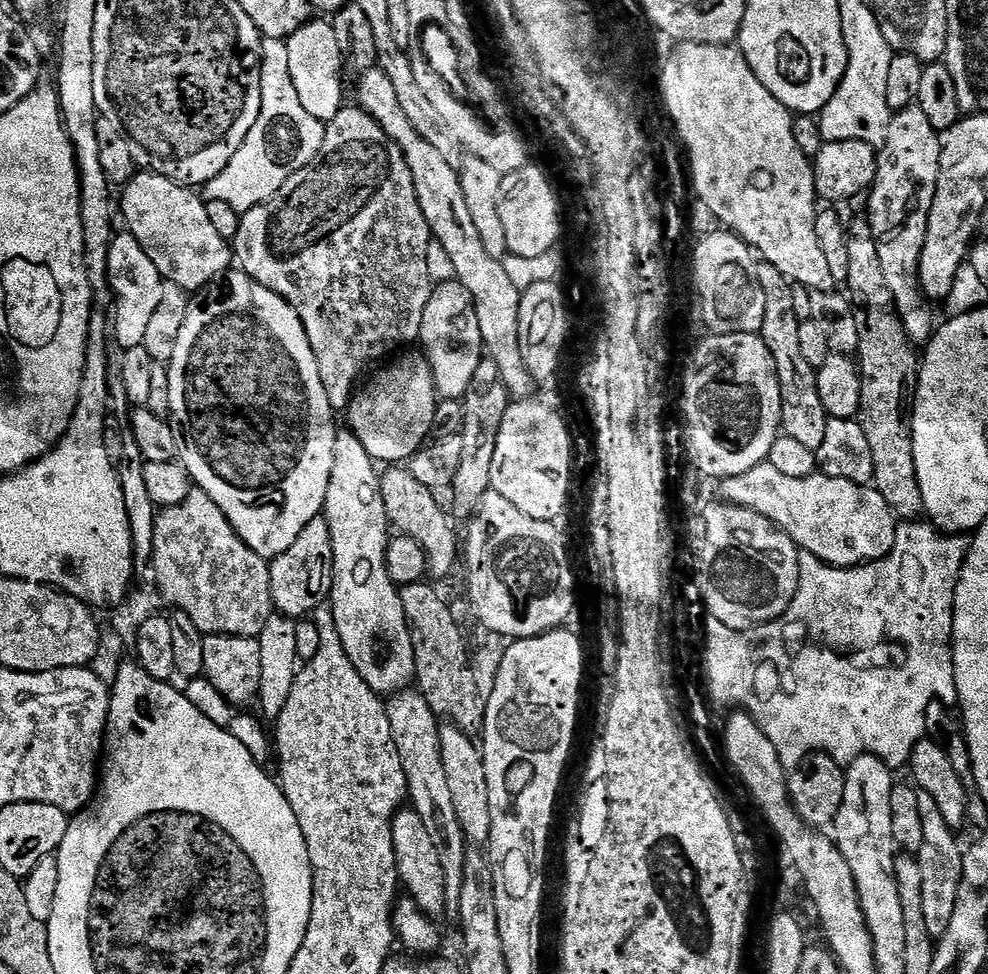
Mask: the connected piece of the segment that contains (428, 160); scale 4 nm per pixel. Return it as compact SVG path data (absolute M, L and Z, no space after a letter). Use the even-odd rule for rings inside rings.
M377 66L363 73L359 80L361 80L360 89L356 92L357 98L360 99L357 100L358 106L366 114L370 114L370 118L374 118L378 122L378 126L382 126L384 133L404 152L404 157L414 178L422 214L426 214L426 222L432 231L433 241L446 246L446 254L450 254L450 259L454 262L456 279L462 286L466 286L466 290L470 290L470 294L474 298L474 306L478 310L478 326L482 326L482 338L487 359L498 362L498 370L502 373L502 380L506 382L509 397L531 397L534 381L524 361L524 351L520 345L520 298L522 294L518 290L518 286L514 286L514 282L510 282L503 263L490 258L490 254L486 254L485 248L482 247L482 242L478 239L478 229L470 218L470 209L467 208L466 198L462 195L460 172L453 164L446 162L446 158L442 158L442 154L438 154L438 150L434 150L434 146L430 146L430 142L426 142L426 138L422 138L422 134L418 134L418 130L414 130L414 126L410 126L410 118L406 118L406 114L402 114L402 106L398 106L398 90L394 90L394 82L390 82L390 78L380 67Z

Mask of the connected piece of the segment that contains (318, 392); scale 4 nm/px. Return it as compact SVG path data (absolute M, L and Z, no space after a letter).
M232 270L223 278L200 289L188 301L186 322L182 322L182 334L178 334L178 342L174 346L174 358L168 364L170 378L170 423L176 430L176 441L180 447L179 463L183 464L192 479L193 485L204 492L214 502L218 502L218 510L226 514L230 526L258 554L269 562L286 554L290 546L302 530L316 516L324 511L327 487L330 485L331 467L334 463L334 444L338 424L334 417L334 409L330 406L330 398L326 394L326 386L322 386L322 378L318 374L318 362L314 358L314 350L310 346L310 338L306 338L306 330L302 318L274 290L266 290L254 278L239 270Z

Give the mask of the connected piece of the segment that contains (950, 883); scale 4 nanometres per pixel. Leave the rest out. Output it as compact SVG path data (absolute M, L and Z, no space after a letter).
M918 791L918 810L922 814L922 850L918 854L922 866L922 910L926 917L926 930L933 938L946 934L950 918L954 914L954 902L958 902L958 886L962 882L962 844L956 841L957 833L942 818L938 805L930 794Z

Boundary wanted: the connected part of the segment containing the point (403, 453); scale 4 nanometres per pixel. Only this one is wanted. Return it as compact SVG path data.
M422 354L403 356L385 363L371 377L373 380L369 379L353 395L352 402L346 409L347 427L357 436L358 441L362 442L366 453L376 462L411 460L424 447L429 439L428 431L436 420L438 393L434 374L430 370L430 362Z

